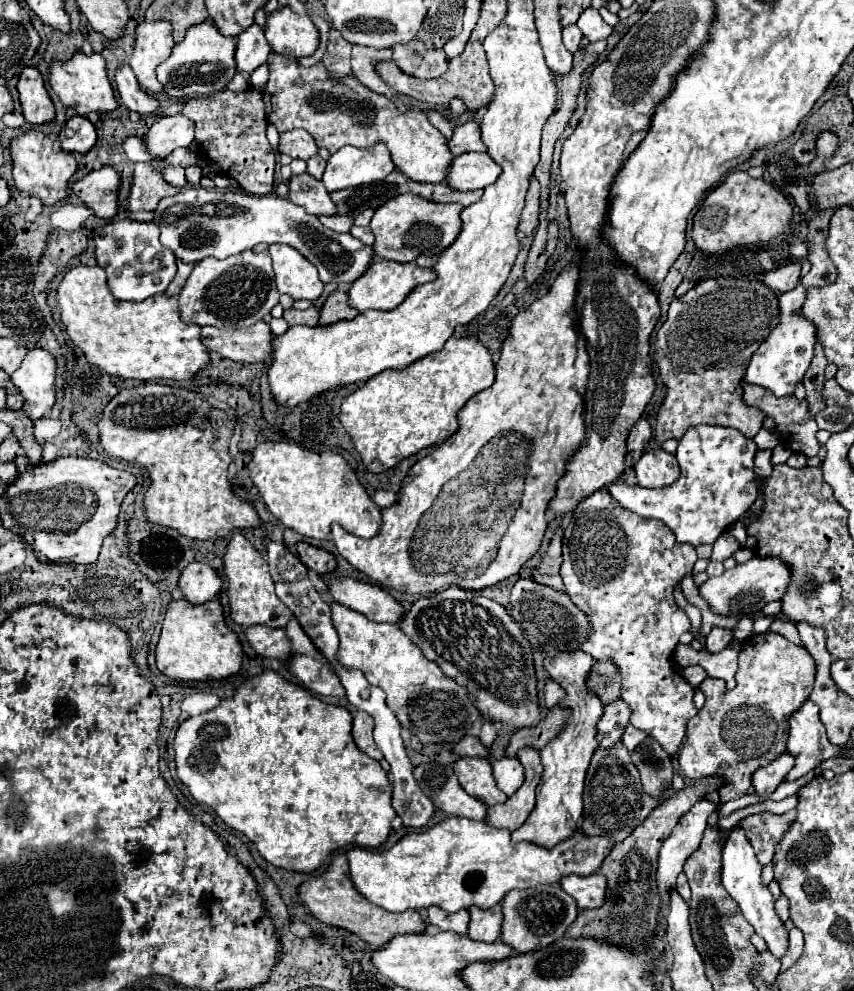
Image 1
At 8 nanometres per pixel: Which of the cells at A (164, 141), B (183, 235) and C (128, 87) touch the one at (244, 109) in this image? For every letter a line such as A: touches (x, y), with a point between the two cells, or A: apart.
A: touches (191, 121)
B: touches (255, 195)
C: apart

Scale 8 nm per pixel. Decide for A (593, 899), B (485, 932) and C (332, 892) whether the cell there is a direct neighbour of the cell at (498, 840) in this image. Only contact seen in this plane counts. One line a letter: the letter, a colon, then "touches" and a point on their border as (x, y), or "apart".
A: touches (578, 875)
B: touches (483, 909)
C: touches (368, 899)

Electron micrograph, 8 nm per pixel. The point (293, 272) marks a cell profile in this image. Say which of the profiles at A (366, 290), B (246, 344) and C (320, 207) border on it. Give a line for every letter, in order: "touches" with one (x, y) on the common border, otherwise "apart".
A: apart
B: apart
C: apart

